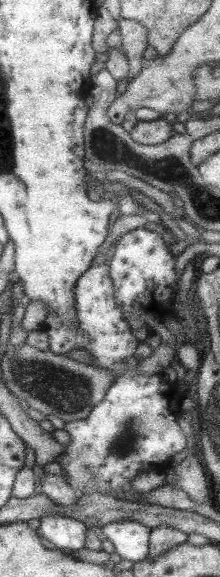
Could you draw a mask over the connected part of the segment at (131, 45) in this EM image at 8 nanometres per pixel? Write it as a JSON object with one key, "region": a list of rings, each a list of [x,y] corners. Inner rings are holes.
{"region":[[[120,17],[118,20],[120,34],[122,36],[122,46],[127,59],[129,60],[128,80],[134,80],[147,63],[144,58],[145,50],[149,45],[147,28],[138,21],[132,21]]]}

